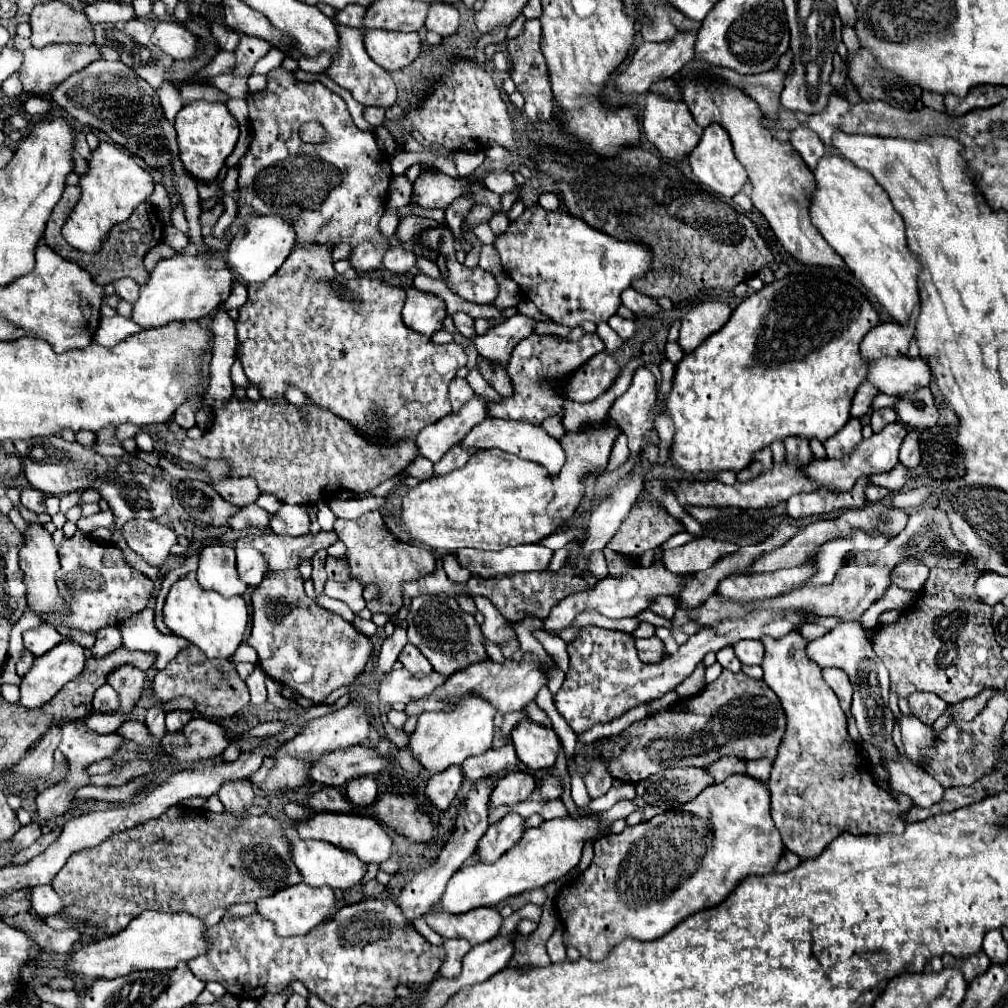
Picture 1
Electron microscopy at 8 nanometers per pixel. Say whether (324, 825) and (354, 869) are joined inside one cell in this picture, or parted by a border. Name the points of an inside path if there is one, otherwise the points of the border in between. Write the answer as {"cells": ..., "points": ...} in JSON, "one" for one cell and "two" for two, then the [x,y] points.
{"cells":"two","points":[[294,823],[301,840],[328,842],[341,850],[355,854],[355,856],[358,856],[363,862],[368,864]]}

